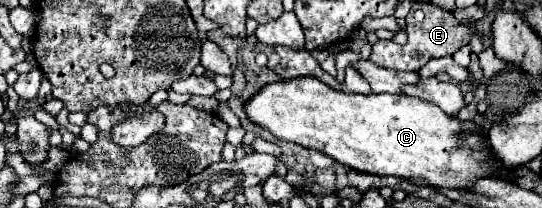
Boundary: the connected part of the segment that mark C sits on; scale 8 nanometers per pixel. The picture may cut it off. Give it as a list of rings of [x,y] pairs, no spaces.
[[[300,76],[292,80],[270,82],[260,88],[248,102],[244,102],[246,116],[260,128],[274,134],[278,140],[294,142],[310,150],[324,152],[336,162],[364,174],[374,176],[398,176],[414,184],[438,186],[438,188],[466,188],[482,176],[500,176],[502,168],[490,156],[484,136],[478,128],[466,128],[464,122],[444,114],[436,104],[420,98],[396,96],[396,94],[350,94],[338,92],[314,76]]]

